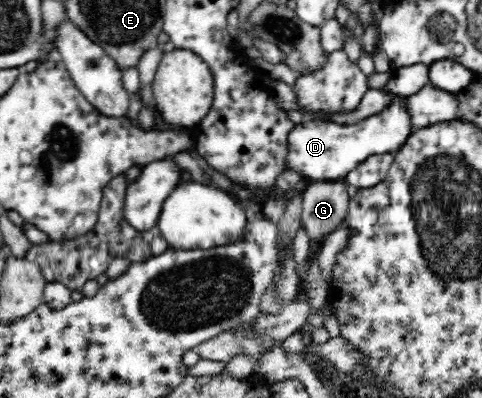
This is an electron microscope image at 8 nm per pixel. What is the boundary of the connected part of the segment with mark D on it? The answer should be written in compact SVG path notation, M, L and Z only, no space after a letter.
M396 95L379 114L373 114L355 125L344 128L319 118L304 119L289 133L286 165L291 170L301 172L309 182L340 181L372 154L393 154L405 144L414 130L406 99L400 95Z

